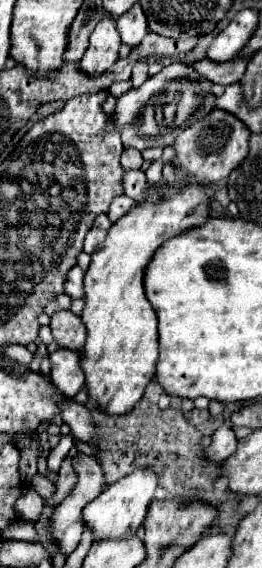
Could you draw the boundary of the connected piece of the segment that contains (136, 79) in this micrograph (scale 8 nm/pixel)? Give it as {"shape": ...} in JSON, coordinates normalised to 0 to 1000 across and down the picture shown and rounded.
{"shape":[[[523,106],[523,113],[508,116],[508,130],[500,130],[508,155],[538,151],[561,137],[569,137],[569,109],[561,106]]]}

